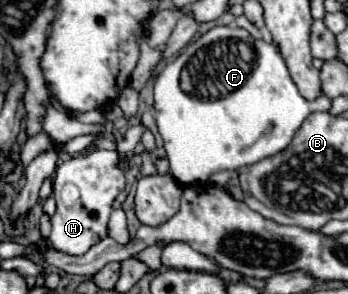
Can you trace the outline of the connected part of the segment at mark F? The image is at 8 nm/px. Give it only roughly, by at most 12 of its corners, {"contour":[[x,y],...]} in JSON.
{"contour":[[209,29],[155,83],[181,185],[281,153],[303,99],[277,45]]}

